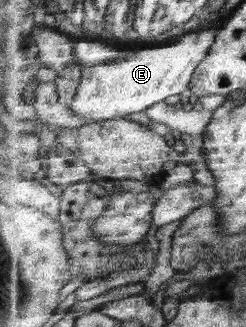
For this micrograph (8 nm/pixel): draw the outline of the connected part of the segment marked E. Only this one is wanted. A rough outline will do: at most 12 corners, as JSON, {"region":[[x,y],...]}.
{"region":[[223,23],[82,64],[70,107],[89,122],[188,90]]}

